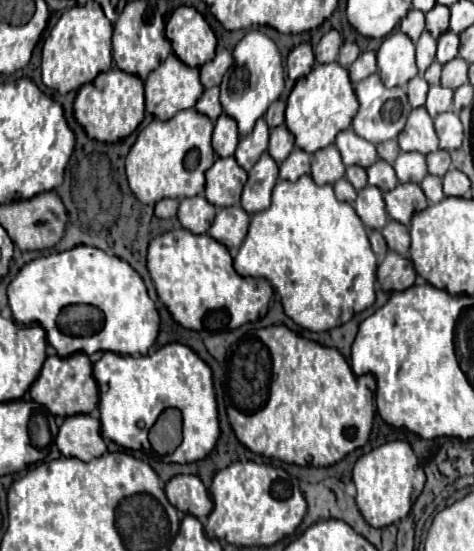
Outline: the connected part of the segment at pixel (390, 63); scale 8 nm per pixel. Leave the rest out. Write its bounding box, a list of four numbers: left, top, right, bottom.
[378,31,418,87]

